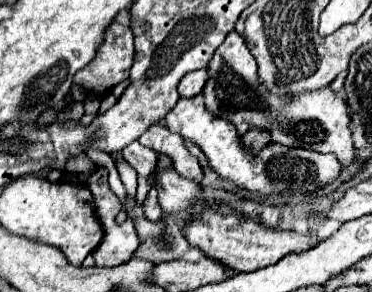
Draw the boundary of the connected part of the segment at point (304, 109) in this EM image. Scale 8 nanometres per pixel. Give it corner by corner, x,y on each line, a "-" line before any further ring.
231,32
215,50
211,62
207,64
207,74
209,78
203,88
207,110
219,118
227,118
229,122
233,122
239,136
243,136
251,126
265,126
271,130
273,142
315,152
331,152
343,166
351,166
355,162
353,130
347,102
337,98
337,94
333,94
329,86
315,92
299,94
295,96
295,100
289,98
289,102
285,102
285,98
269,94
259,84
257,64
245,46
245,40
237,32

